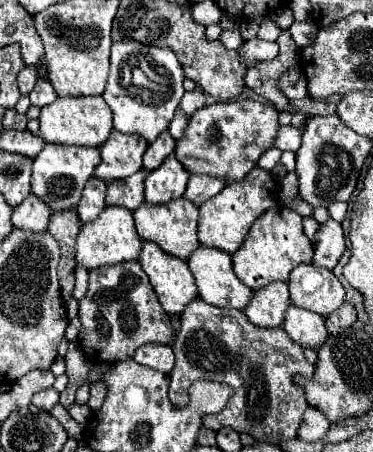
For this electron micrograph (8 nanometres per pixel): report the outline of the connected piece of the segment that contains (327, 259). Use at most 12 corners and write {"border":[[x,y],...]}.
{"border":[[332,218],[314,240],[312,264],[332,270],[344,252],[344,232]]}

